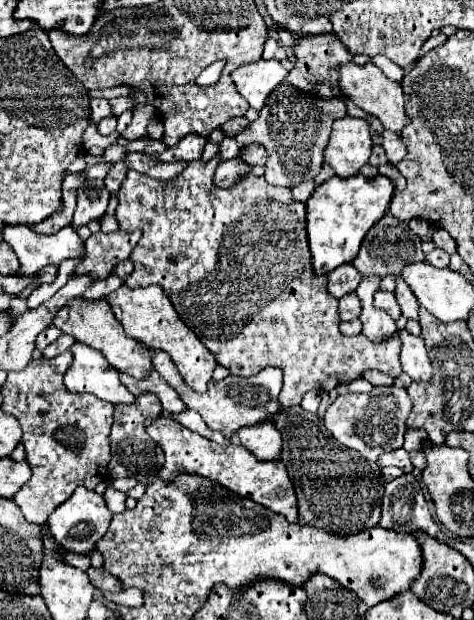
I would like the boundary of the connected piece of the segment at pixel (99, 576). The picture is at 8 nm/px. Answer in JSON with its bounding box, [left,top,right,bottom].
[86,567,120,591]

